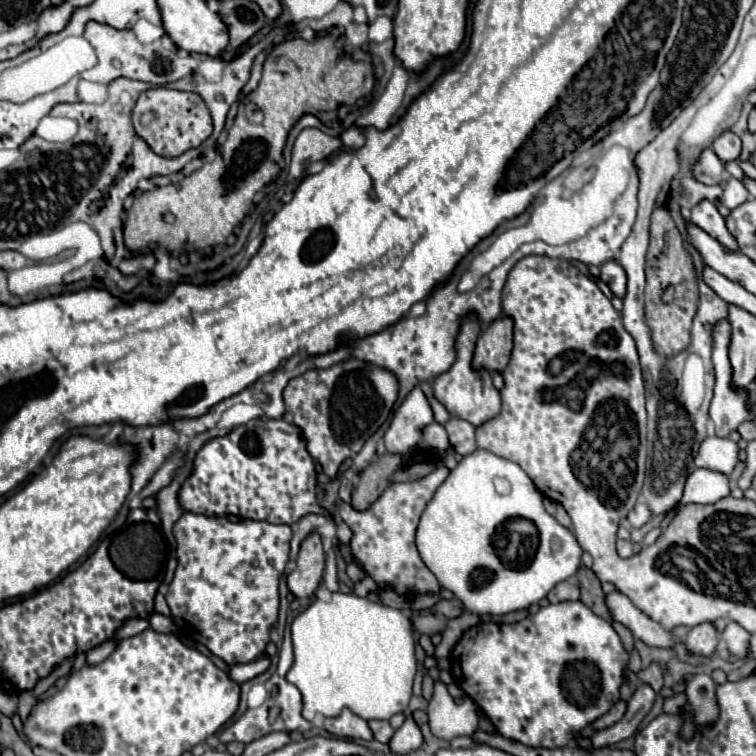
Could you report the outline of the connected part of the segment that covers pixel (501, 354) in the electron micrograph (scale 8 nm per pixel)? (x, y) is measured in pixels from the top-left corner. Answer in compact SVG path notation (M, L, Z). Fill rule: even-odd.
M500 316L476 340L474 370L502 372L512 354L512 320Z

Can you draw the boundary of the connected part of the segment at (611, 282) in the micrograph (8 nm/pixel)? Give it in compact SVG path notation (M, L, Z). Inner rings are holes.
M612 260L612 262L606 262L600 270L602 270L600 280L610 286L614 296L624 298L626 296L626 272L624 272L624 268L616 260Z

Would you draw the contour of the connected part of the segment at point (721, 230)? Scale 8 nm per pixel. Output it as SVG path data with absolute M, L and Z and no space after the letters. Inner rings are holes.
M704 200L698 206L694 206L690 214L690 222L702 228L706 234L710 234L714 240L718 240L728 252L738 252L738 242L734 240L734 236L730 236L724 218L720 216L720 212L712 202Z

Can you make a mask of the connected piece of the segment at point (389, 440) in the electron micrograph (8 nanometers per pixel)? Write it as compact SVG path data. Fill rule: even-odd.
M414 388L396 410L390 428L384 434L386 452L404 456L422 440L422 428L434 422L430 404L420 388Z

